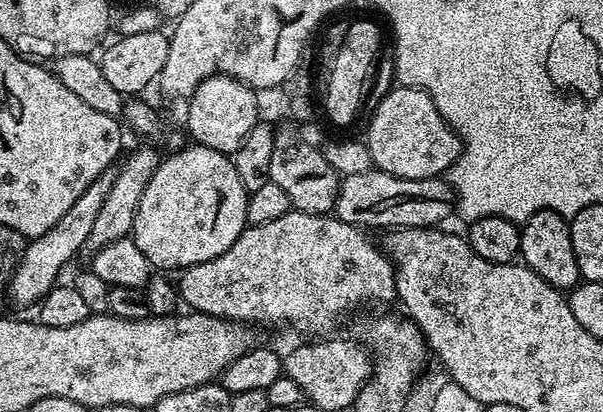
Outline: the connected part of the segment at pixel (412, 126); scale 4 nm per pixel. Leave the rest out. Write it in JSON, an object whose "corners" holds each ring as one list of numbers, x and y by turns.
{"corners":[[395,85,393,89,379,100,364,135,371,163,392,176,408,180,445,175,460,156,462,142,423,90,400,85]]}

